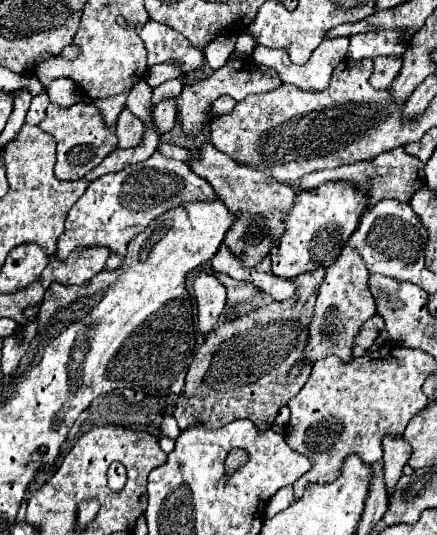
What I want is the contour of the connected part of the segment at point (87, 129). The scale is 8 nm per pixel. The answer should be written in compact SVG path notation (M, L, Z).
M48 105L46 119L38 125L44 133L50 133L58 147L58 163L56 163L56 177L60 181L76 181L82 179L88 171L102 163L106 155L110 155L118 147L116 129L108 127L100 115L100 109L94 105L74 105L68 109Z

